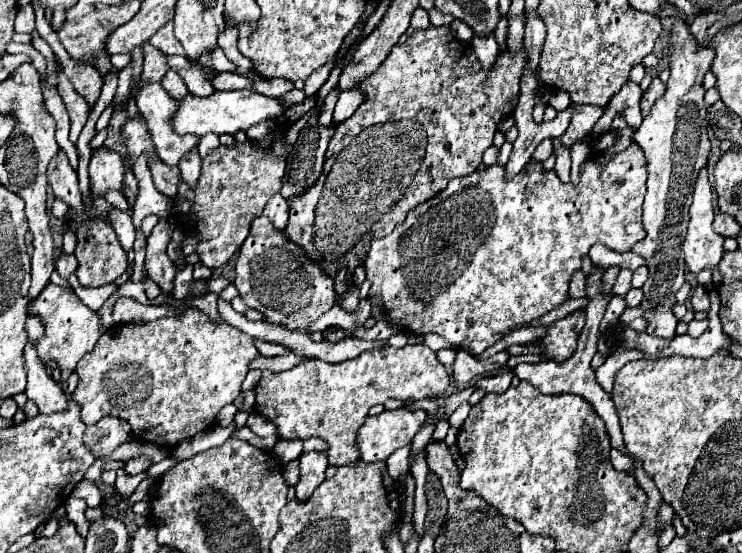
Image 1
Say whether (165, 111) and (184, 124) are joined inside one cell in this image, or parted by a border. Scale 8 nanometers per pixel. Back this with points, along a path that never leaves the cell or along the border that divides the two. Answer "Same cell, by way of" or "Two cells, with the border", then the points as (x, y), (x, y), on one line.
Two cells, with the border (179, 102), (179, 107), (173, 124), (174, 129), (177, 131), (177, 134), (195, 134), (195, 136), (200, 137)

